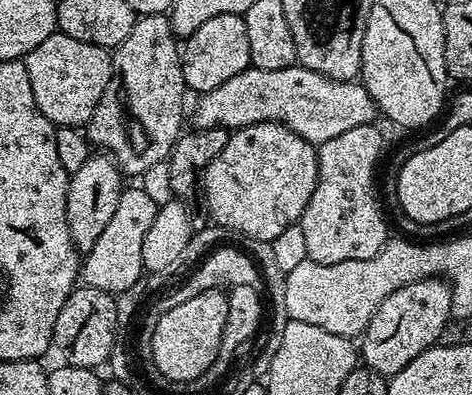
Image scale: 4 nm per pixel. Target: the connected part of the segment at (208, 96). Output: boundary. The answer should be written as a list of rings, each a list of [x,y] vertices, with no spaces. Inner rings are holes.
[[[298,65],[285,69],[249,66],[237,73],[237,77],[229,77],[229,81],[217,85],[217,89],[202,92],[198,99],[194,123],[198,129],[238,129],[258,123],[280,123],[316,145],[348,129],[357,129],[357,125],[375,123],[377,119],[373,97],[369,97],[362,82],[337,81]]]

